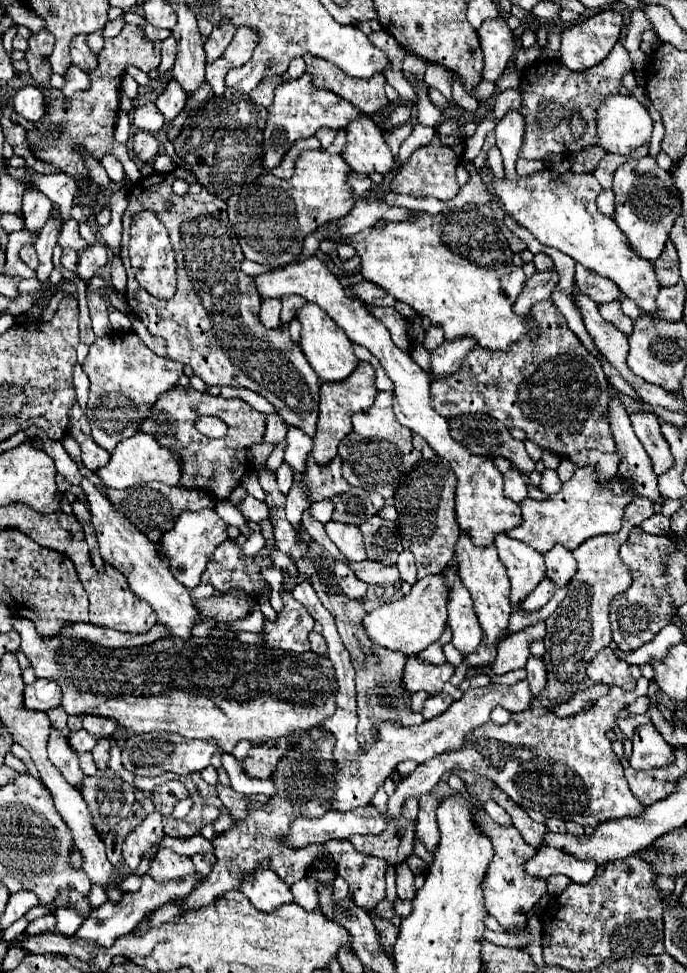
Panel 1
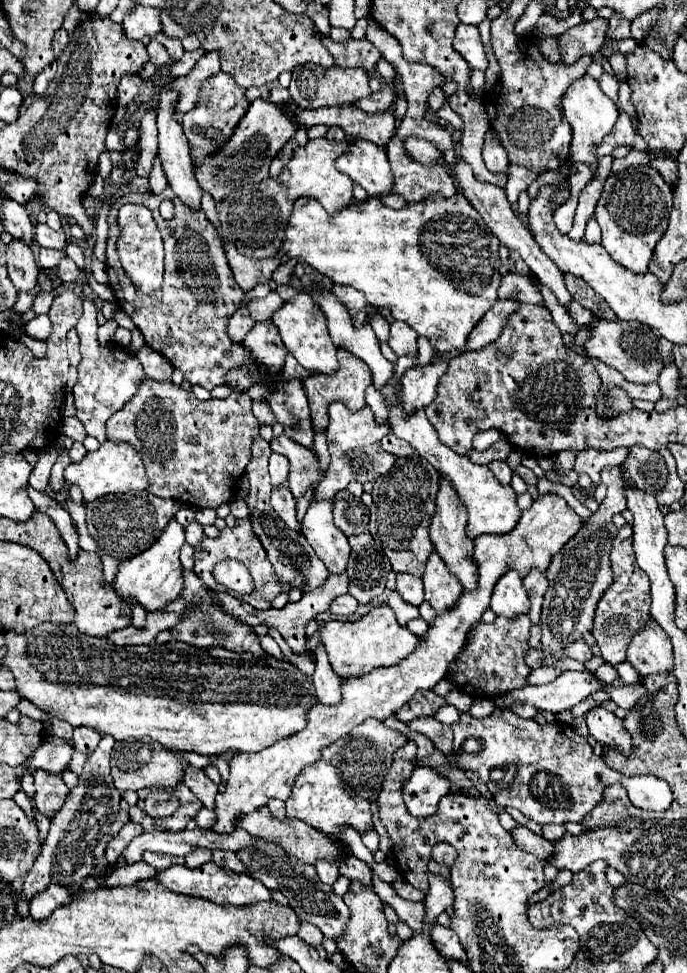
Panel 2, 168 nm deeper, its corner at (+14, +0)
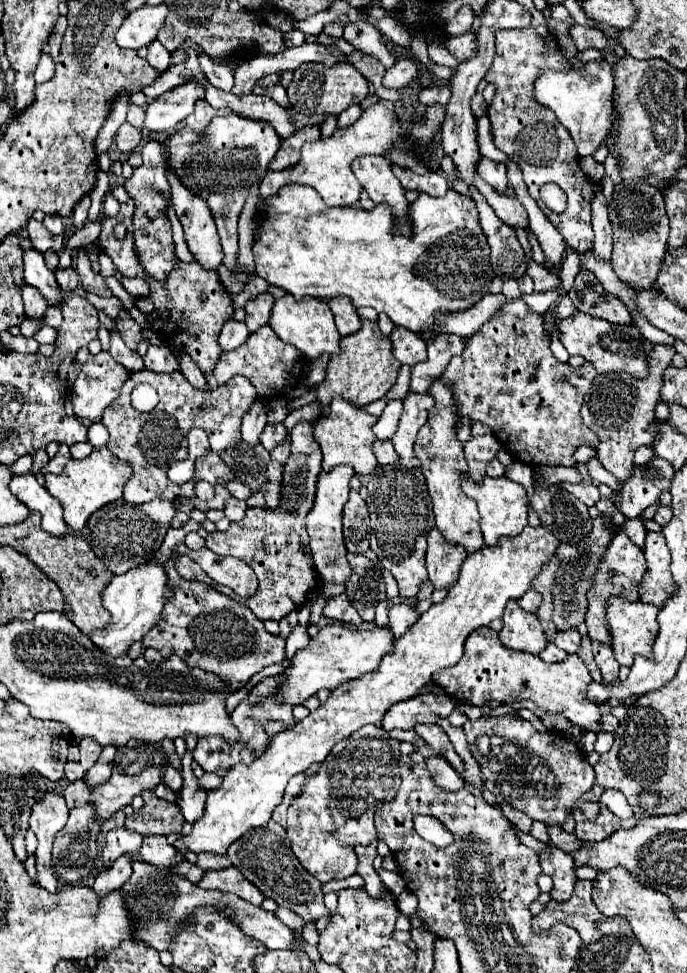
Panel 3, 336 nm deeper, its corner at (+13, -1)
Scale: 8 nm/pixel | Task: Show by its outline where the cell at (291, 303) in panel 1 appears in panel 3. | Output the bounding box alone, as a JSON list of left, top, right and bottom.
[244,292,274,332]

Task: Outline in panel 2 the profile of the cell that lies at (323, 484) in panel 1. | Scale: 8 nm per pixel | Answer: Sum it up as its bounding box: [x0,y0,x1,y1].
[269,435,325,497]

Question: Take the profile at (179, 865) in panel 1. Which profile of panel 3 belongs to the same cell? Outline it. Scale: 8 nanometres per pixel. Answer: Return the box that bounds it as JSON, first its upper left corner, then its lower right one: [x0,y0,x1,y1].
[140,836,182,866]

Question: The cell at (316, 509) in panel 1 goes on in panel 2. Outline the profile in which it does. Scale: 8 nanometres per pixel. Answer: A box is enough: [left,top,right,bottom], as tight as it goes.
[313,401,395,501]

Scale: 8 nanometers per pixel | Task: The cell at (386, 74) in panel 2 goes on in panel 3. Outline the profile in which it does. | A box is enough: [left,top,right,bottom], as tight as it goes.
[344,20,394,68]

